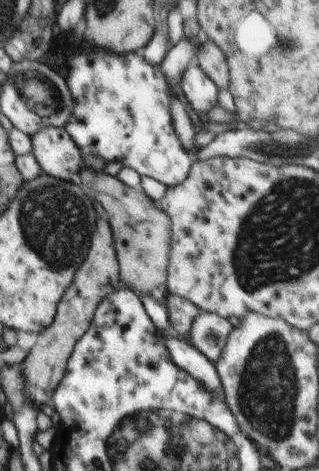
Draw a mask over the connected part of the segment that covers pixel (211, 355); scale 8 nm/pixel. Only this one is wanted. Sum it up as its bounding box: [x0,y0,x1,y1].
[190,311,233,363]

